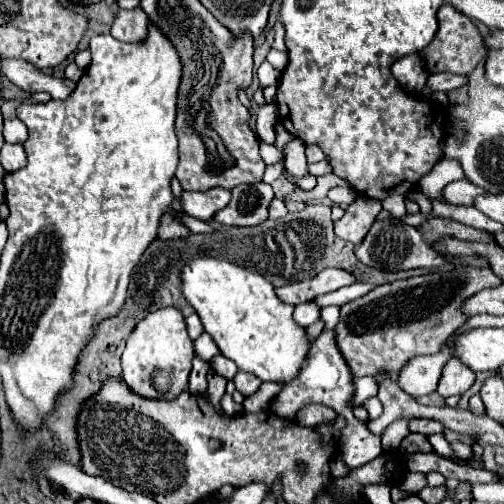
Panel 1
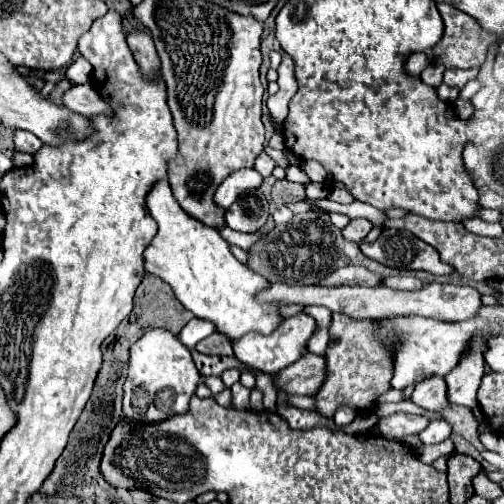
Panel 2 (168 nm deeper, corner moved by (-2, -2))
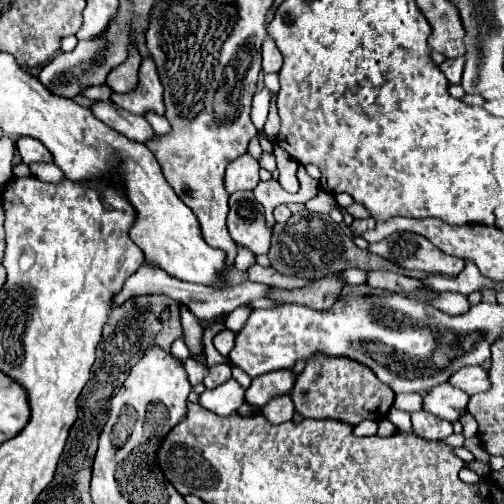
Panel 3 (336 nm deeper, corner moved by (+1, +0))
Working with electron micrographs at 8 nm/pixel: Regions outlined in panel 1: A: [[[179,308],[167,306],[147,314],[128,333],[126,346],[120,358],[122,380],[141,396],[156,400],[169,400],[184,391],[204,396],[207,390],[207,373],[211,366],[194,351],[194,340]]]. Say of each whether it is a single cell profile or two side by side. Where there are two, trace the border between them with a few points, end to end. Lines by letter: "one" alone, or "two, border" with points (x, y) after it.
A: two, border (195, 354), (188, 373), (187, 389)

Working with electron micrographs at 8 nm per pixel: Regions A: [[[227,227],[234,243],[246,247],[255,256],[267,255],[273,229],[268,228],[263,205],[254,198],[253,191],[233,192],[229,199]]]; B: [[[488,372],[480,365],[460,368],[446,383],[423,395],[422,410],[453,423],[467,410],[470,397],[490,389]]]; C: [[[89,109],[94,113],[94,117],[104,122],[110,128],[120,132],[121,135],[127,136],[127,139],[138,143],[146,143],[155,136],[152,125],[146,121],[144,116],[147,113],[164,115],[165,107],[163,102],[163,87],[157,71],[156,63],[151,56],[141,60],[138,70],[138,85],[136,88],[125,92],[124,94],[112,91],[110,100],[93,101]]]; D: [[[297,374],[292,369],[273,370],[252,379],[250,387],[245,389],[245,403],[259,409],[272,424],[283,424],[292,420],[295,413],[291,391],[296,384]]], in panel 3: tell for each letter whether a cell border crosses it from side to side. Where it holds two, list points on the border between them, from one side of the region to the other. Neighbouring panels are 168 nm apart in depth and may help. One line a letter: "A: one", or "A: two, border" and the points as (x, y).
A: one
B: two, border (447, 382), (461, 389), (469, 397)
C: two, border (109, 100), (132, 114), (143, 116)
D: two, border (290, 395), (287, 393), (278, 395), (268, 400), (259, 409)

